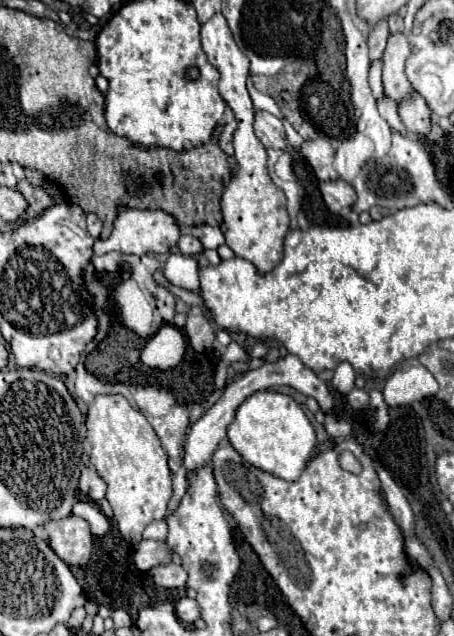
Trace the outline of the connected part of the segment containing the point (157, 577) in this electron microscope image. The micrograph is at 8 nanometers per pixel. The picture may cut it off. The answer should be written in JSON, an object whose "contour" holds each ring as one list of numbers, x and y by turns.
{"contour":[[175,562,161,564,161,566,155,566,149,574,151,574,155,586,159,586,159,588,167,588,167,590,185,588,187,572,185,572,185,568,181,564,175,564]]}

